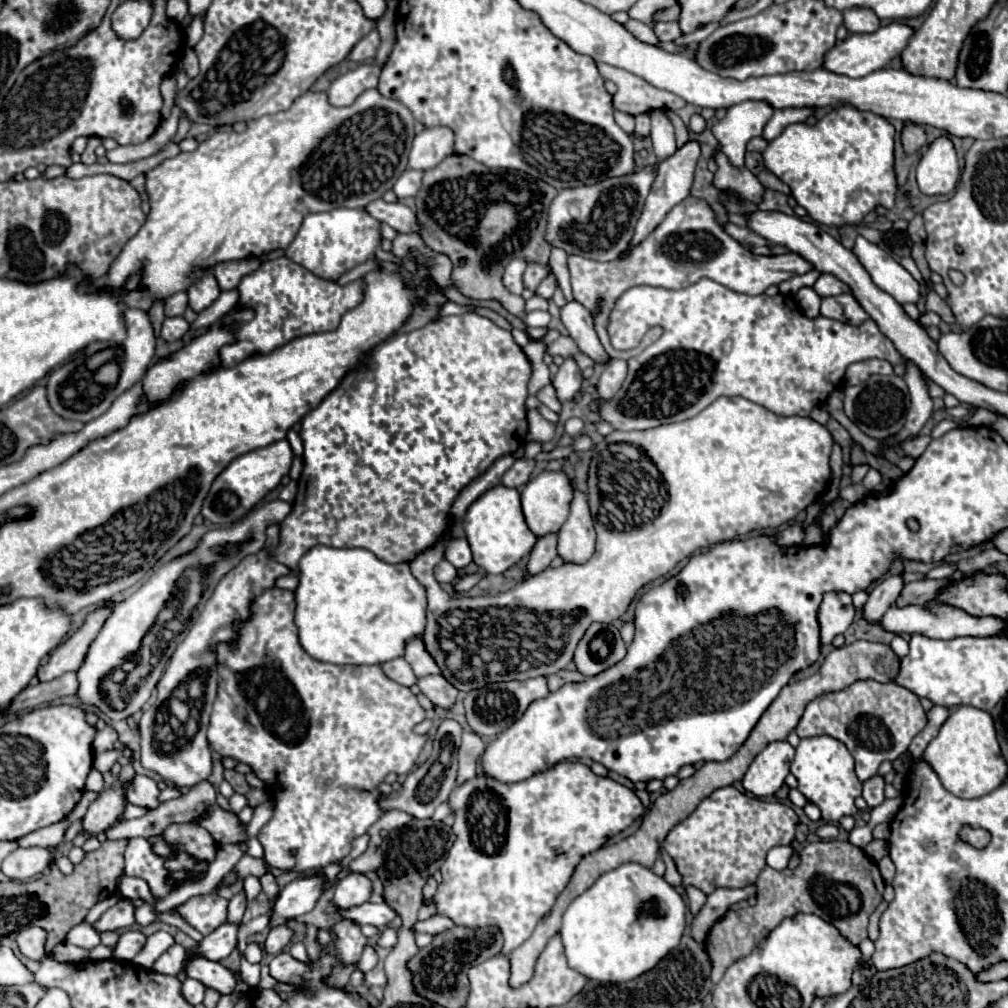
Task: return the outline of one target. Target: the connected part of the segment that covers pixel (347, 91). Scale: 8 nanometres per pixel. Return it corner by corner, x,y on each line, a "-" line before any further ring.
360,64
348,74
336,78
328,88
328,102
332,106
350,106
362,92
378,86
380,68
374,64

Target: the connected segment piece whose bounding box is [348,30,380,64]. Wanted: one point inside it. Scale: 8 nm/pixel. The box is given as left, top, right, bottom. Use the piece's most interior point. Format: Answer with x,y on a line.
365,49

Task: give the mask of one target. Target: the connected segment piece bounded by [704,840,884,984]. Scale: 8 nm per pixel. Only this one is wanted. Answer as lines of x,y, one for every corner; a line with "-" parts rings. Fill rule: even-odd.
828,840
808,844
800,852
800,864
790,870
774,870
766,866
756,882
756,906
744,910
728,910
708,932
706,952
712,964
712,982
716,984
730,962
750,954
754,946
758,946
774,926
778,926
784,918
794,916
798,912
808,912
824,918
826,922
834,922
838,930
854,944
860,944
868,938
868,918
882,902
884,880
878,872
878,866
864,854
862,848
850,844
848,840

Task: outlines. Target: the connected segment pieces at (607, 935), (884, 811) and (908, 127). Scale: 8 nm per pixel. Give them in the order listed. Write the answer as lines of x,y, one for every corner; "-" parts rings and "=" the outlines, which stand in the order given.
626,862
602,874
584,894
580,894
564,912
562,918
562,944
566,948
568,966
586,978
598,982
628,982
652,970
674,946
678,946
686,928
687,907
682,896
650,868
=
894,798
894,800
884,800
880,806
872,808
872,824
880,824
880,822
890,822
894,818
894,814
900,810
900,802
902,798
=
908,122
904,124
902,132
900,132
900,142
902,142
902,148
904,152
910,156
914,152
918,152
924,144
926,144
926,132
920,124
914,124
914,122

